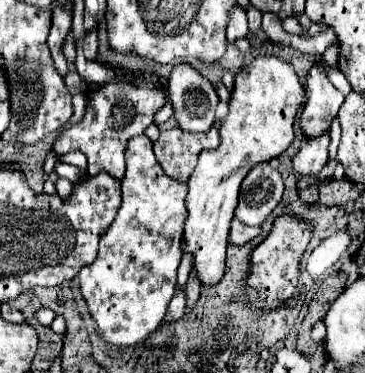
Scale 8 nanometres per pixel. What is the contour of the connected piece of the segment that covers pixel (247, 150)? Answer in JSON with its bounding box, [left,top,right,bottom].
[184,55,304,285]

